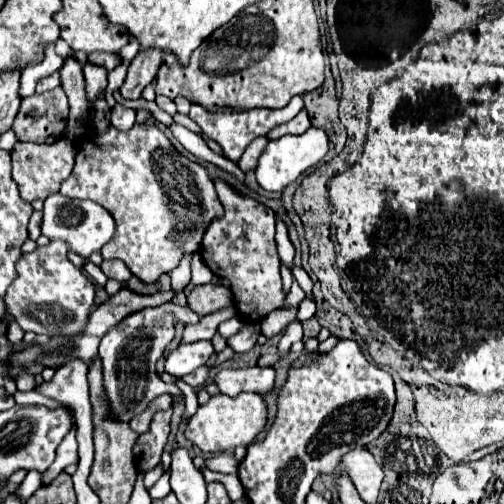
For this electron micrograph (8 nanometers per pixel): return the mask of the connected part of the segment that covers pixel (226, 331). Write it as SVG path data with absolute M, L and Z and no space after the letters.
M232 318L232 320L222 322L222 324L220 324L220 328L218 328L218 332L220 332L224 338L230 338L230 336L232 336L232 334L236 334L240 328L242 328L242 322L240 322L238 318Z

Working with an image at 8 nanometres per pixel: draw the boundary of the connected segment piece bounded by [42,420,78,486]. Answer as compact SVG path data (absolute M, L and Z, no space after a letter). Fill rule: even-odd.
M72 420L72 430L64 436L62 444L58 446L58 454L54 464L42 474L42 486L48 486L66 466L78 462L78 442L76 442L76 422Z

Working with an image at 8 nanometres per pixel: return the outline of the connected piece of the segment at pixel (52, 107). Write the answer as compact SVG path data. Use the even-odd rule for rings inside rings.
M62 88L32 94L22 100L12 132L20 142L54 144L62 138L68 118L68 100Z

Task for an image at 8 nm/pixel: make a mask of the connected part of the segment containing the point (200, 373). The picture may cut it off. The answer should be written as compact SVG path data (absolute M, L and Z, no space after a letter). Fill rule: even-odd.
M200 366L200 368L196 368L194 372L182 376L182 380L184 380L186 384L190 384L192 388L204 388L204 380L208 378L208 372L210 372L210 370L208 370L206 366Z

